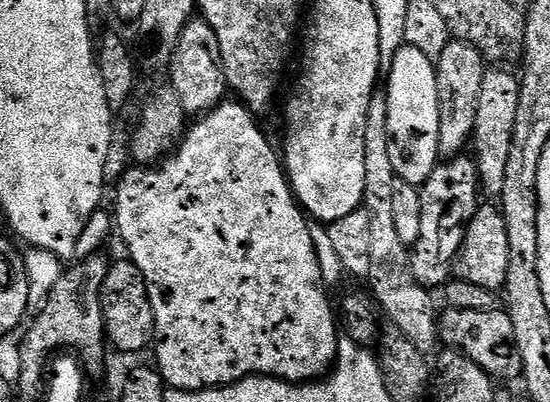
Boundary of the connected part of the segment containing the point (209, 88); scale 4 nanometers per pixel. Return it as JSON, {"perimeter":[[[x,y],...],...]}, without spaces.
{"perimeter":[[[194,17],[186,23],[170,59],[168,83],[188,115],[203,115],[213,110],[223,100],[223,93],[227,92],[221,62],[216,56],[218,51],[219,41],[216,40],[216,33],[213,33],[204,19]]]}

